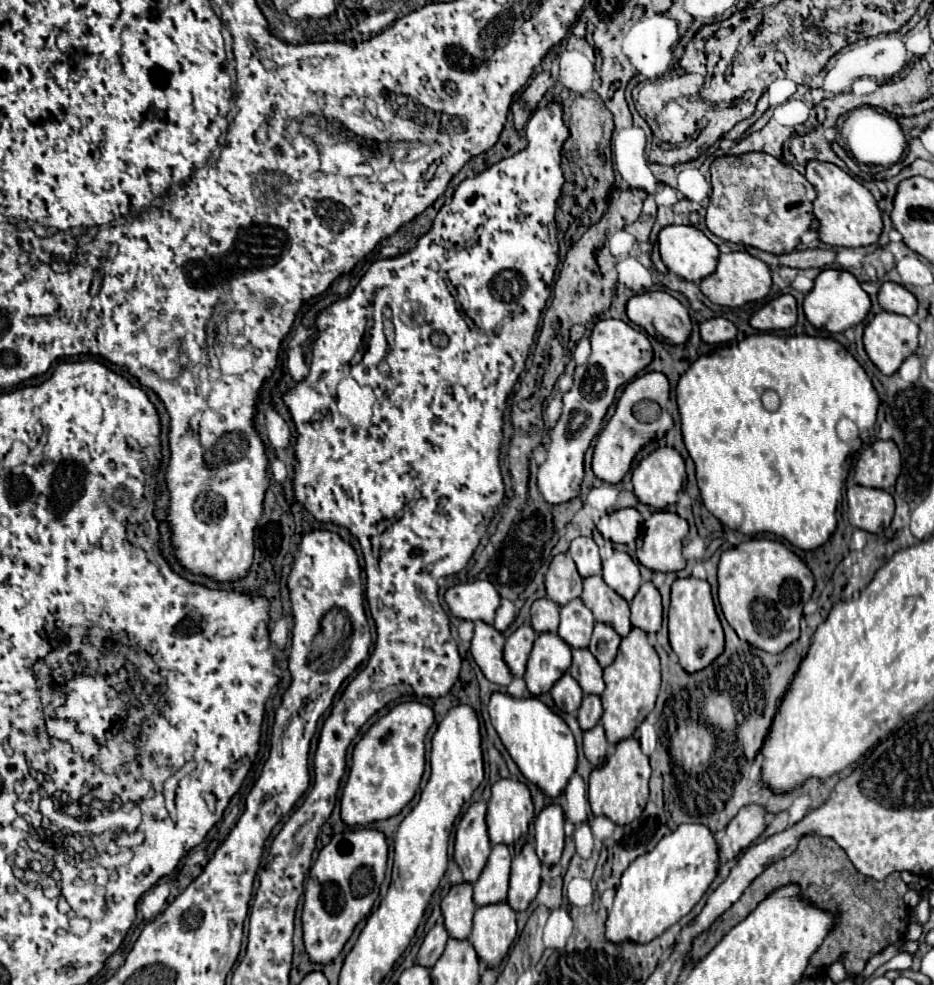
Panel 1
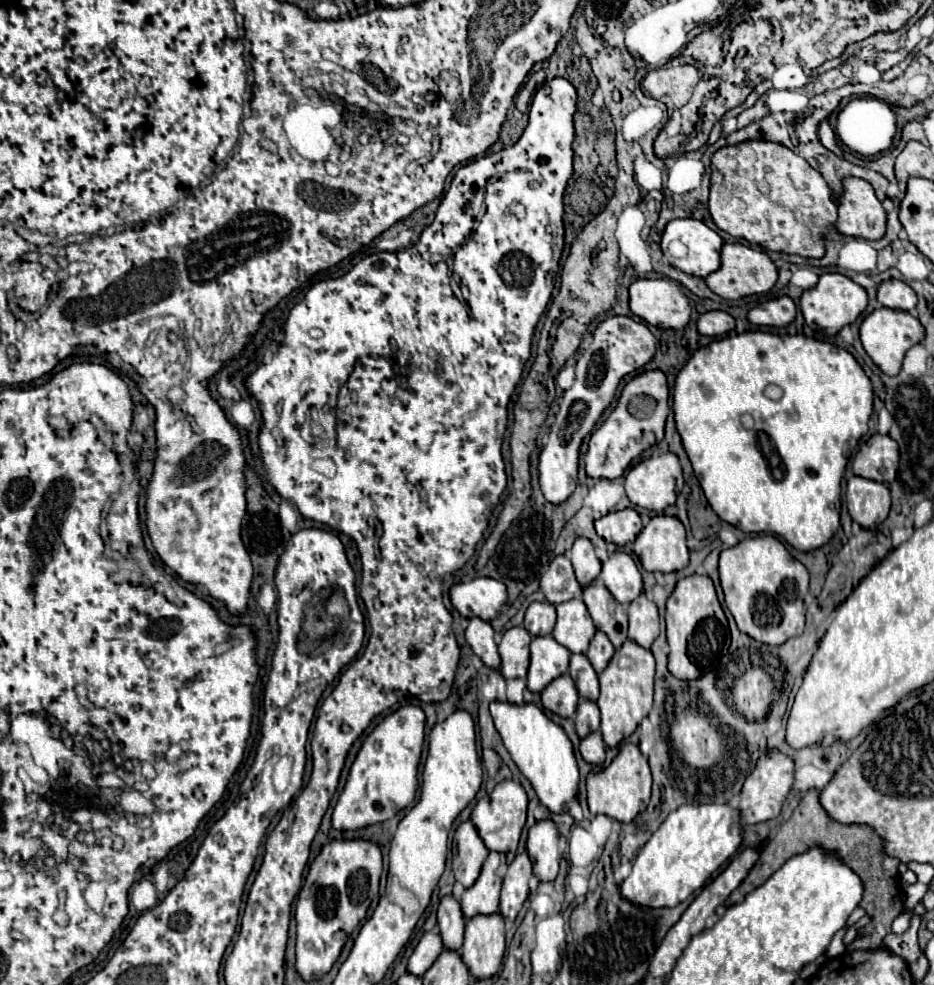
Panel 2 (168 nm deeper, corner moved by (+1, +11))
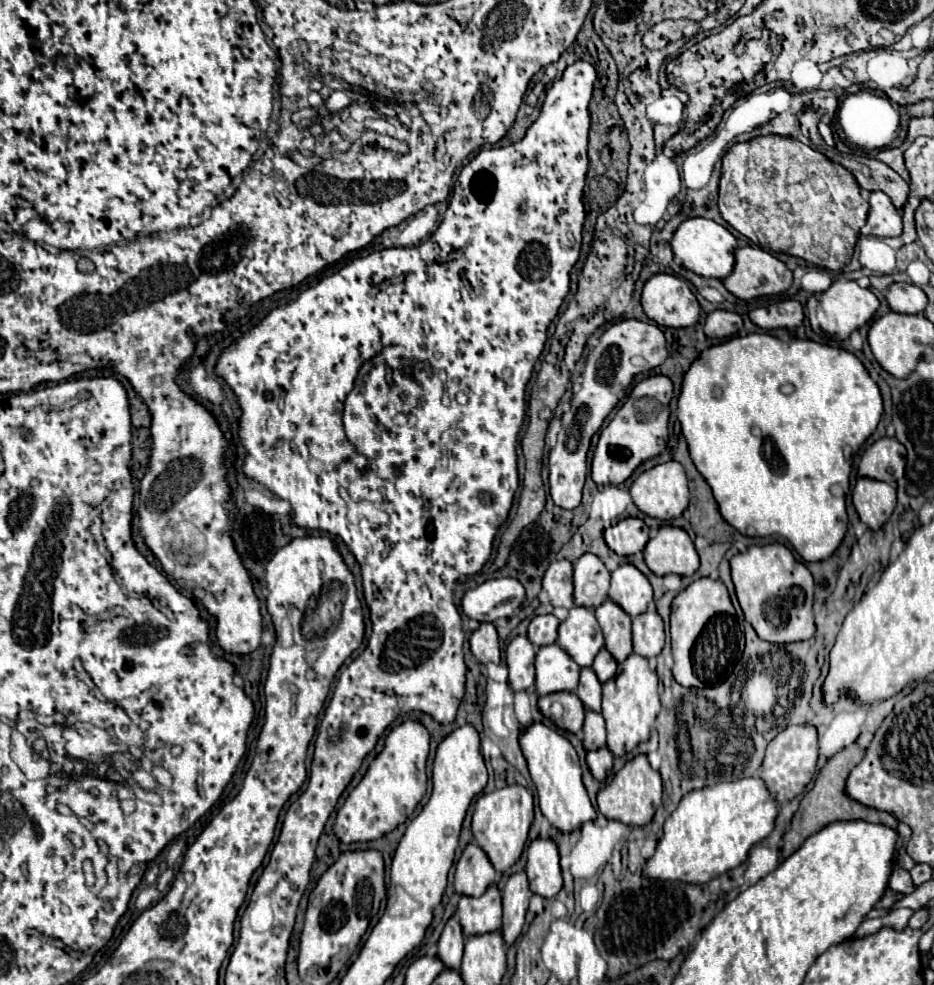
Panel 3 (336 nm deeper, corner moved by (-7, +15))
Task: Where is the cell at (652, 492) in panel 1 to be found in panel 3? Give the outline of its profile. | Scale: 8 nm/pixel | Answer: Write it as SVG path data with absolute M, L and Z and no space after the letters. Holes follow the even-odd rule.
M666 461L640 473L630 487L636 507L658 519L672 519L682 515L688 507L688 481L682 463Z

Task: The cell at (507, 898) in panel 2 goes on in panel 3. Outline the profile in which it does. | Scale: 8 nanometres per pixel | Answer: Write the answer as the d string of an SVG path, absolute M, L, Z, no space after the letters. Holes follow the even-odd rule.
M520 871L520 873L510 875L510 879L502 891L502 905L504 905L502 935L504 935L506 945L512 945L522 931L530 897L532 897L532 891L528 889L526 873Z

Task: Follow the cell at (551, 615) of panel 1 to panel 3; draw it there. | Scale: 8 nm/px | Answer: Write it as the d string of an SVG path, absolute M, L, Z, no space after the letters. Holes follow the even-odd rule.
M538 615L530 621L528 625L528 639L534 643L534 647L542 647L542 645L550 645L556 641L558 637L558 625L560 621L554 615Z

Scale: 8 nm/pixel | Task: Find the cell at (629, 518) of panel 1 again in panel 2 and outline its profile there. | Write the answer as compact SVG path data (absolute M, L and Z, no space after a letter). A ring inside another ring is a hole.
M634 509L608 513L606 517L596 521L596 533L614 545L626 545L634 541L640 531L642 531L642 521Z

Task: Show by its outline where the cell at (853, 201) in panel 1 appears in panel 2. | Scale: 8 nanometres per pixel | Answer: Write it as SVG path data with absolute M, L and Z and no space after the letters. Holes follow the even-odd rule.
M850 177L838 205L838 231L848 237L882 239L886 233L886 211L882 209L872 185Z

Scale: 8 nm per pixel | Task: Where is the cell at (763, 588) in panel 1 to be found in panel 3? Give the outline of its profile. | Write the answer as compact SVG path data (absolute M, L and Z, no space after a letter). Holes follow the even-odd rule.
M782 543L750 545L744 553L730 559L732 581L738 603L746 621L756 629L758 637L770 643L794 643L814 635L814 579L804 563Z

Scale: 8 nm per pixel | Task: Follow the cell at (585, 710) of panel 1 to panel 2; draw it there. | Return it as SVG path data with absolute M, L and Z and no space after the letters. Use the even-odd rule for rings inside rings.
M580 701L578 709L576 709L576 733L580 739L584 739L586 735L590 735L592 731L600 729L600 709L594 701Z

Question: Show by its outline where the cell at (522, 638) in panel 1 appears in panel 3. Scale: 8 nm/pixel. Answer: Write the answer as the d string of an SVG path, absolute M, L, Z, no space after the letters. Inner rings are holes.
M516 635L506 647L506 663L510 669L508 683L512 691L530 691L534 687L536 647L524 635Z

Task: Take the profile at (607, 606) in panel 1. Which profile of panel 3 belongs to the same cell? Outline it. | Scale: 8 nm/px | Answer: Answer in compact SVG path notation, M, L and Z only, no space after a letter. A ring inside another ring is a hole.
M606 599L594 611L604 631L606 649L618 663L622 663L632 653L632 619L612 599Z

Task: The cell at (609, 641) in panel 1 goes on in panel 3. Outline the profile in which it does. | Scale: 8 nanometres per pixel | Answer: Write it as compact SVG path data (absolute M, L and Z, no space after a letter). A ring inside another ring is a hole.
M600 649L600 653L596 655L596 659L594 659L594 663L592 663L592 669L594 669L594 673L598 675L598 679L602 681L602 683L606 683L608 679L612 679L614 677L614 673L616 673L616 667L618 667L618 663L614 661L614 657L608 653L608 649Z

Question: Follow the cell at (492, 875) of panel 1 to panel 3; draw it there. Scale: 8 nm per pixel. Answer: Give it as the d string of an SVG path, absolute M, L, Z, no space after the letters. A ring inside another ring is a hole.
M492 883L480 897L460 897L458 919L466 937L496 931L502 925L502 893Z

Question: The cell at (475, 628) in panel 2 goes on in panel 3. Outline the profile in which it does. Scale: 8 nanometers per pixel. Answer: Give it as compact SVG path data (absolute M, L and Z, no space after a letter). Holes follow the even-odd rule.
M480 623L480 627L470 637L470 649L482 663L500 663L500 643L496 627L492 623Z

